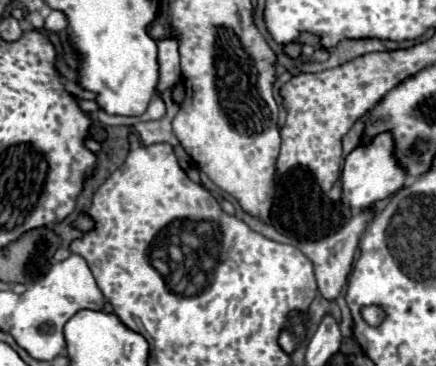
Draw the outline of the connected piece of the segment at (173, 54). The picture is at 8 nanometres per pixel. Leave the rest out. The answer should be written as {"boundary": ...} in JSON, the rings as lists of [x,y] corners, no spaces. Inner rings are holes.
{"boundary":[[[174,38],[158,42],[158,62],[160,62],[160,78],[156,86],[156,96],[160,96],[164,90],[172,88],[180,80],[180,54],[178,42]]]}

